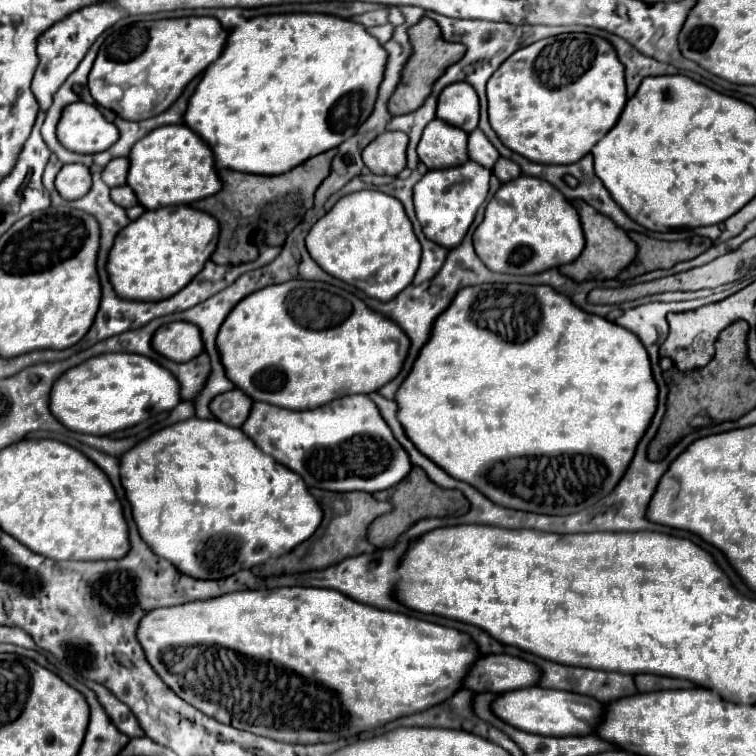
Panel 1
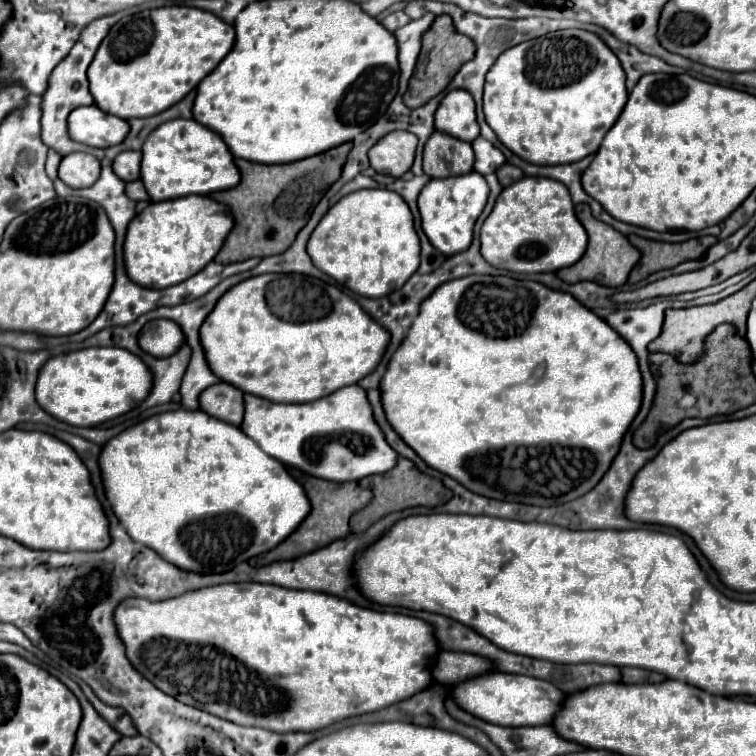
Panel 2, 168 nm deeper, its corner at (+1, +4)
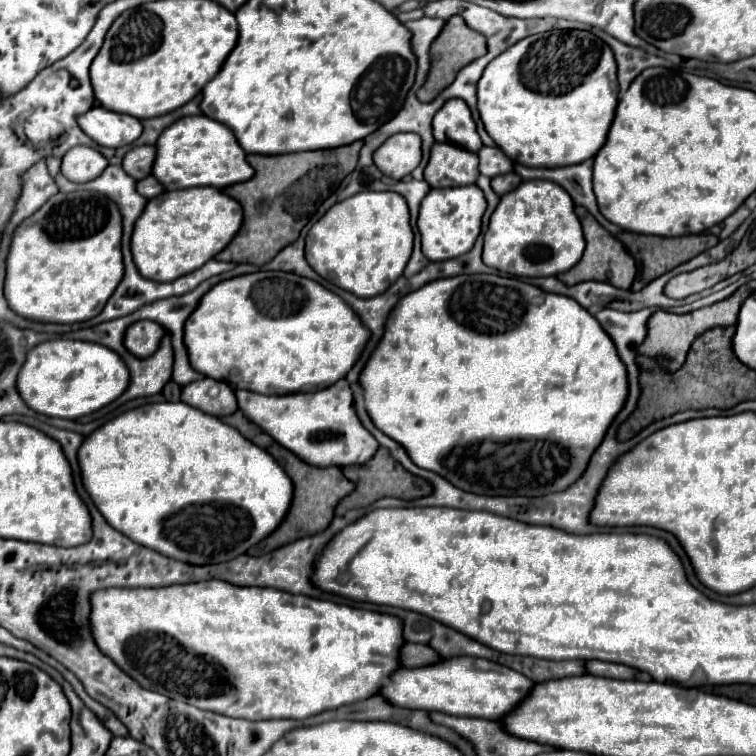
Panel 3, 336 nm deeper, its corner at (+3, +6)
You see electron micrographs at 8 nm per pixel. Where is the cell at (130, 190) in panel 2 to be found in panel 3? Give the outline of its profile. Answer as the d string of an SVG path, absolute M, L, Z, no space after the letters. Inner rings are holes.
M148 176L148 178L136 182L136 190L138 190L144 198L154 198L154 196L158 196L164 188L162 188L162 184L160 184L154 176Z

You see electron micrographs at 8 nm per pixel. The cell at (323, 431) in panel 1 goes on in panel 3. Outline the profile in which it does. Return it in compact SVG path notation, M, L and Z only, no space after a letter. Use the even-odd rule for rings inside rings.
M338 380L326 390L312 394L288 394L288 396L262 396L248 390L236 390L238 408L248 420L270 434L280 446L294 452L310 466L350 466L368 462L376 450L376 438L362 426L356 408L354 394L348 380Z

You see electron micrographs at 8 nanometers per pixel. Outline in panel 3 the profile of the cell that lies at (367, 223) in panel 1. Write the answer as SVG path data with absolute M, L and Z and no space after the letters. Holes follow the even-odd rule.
M358 192L334 204L306 236L306 260L326 280L360 296L372 298L398 280L412 254L412 228L406 200L396 192Z

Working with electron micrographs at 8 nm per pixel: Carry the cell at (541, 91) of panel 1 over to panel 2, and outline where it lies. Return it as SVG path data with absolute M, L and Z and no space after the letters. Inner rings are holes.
M558 30L522 42L492 64L484 86L484 114L498 140L532 164L568 164L594 154L618 120L628 92L614 52L592 32Z

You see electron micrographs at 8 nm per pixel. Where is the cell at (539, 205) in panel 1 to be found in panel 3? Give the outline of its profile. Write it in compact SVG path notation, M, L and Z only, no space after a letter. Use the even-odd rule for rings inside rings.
M530 180L500 198L484 234L482 260L506 274L536 278L570 270L582 258L582 250L584 234L570 194L554 182Z

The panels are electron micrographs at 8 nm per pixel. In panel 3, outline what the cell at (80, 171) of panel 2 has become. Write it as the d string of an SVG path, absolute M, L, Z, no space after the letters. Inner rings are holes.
M74 146L62 158L62 174L70 182L90 182L102 174L108 160L90 146Z

